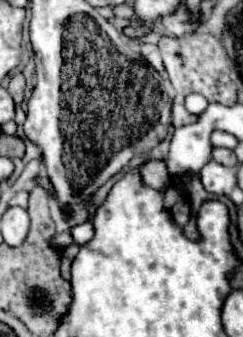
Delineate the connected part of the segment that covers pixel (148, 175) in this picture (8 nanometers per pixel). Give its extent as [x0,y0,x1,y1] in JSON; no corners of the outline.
[141,159,169,189]

